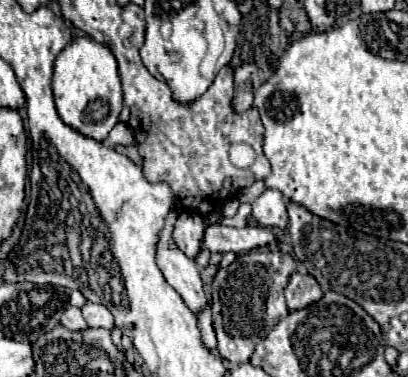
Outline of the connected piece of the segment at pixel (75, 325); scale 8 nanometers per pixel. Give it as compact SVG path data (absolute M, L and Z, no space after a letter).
M64 308L60 322L62 322L62 326L68 328L68 330L84 330L84 328L88 328L86 320L82 318L80 308Z

